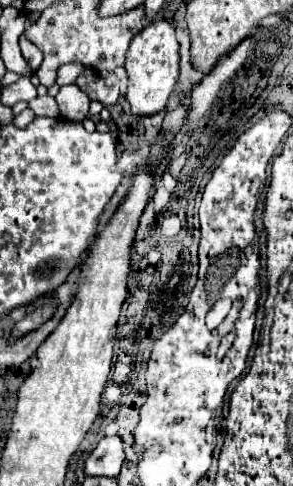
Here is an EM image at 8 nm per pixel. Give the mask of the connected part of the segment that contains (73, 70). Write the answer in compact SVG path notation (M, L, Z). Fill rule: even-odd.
M77 63L61 65L59 71L57 71L57 85L63 87L63 85L71 85L71 83L75 83L77 75L79 75L83 69L85 69L85 67L83 67L83 65L77 65Z

